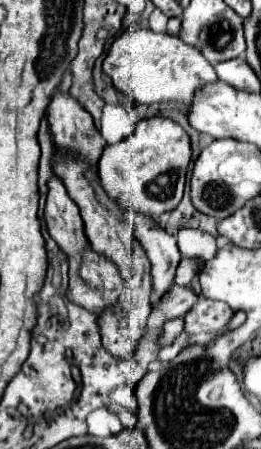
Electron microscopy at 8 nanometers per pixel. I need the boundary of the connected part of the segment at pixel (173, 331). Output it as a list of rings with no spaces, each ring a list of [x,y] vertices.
[[[176,317],[176,319],[170,319],[164,323],[162,331],[160,331],[160,337],[158,337],[158,347],[164,349],[164,347],[170,347],[174,345],[174,341],[180,337],[182,333],[182,317]]]

